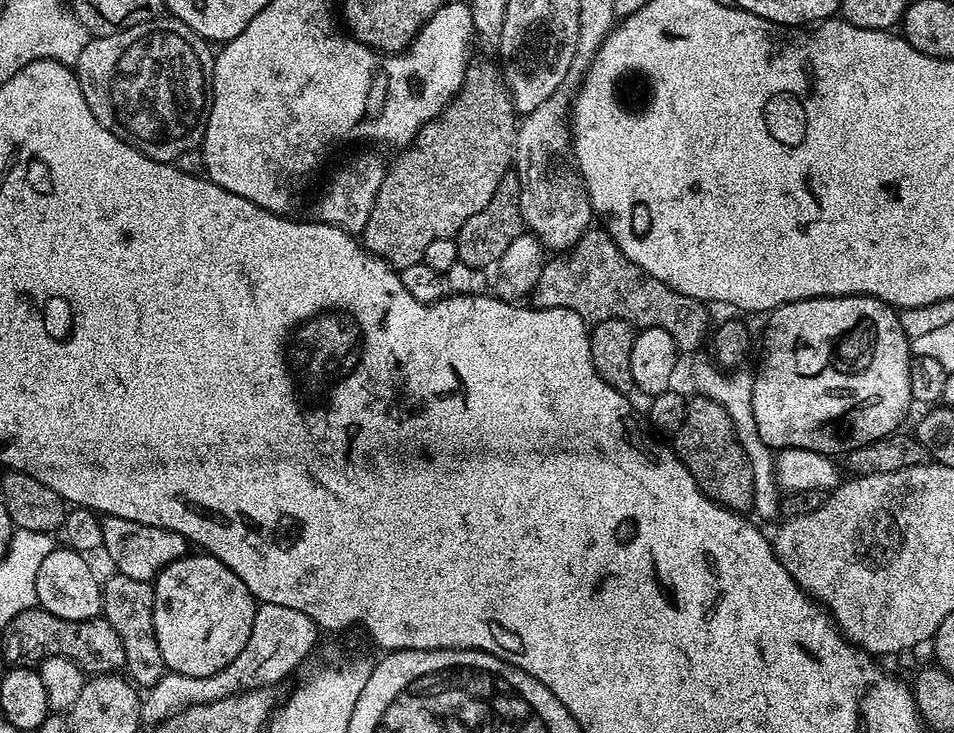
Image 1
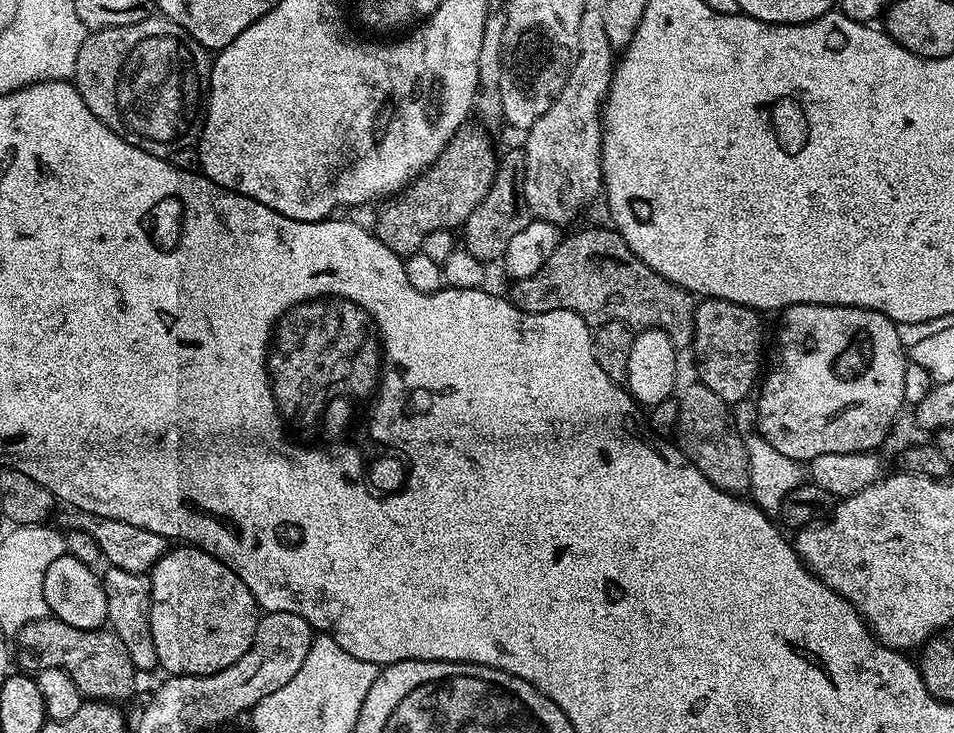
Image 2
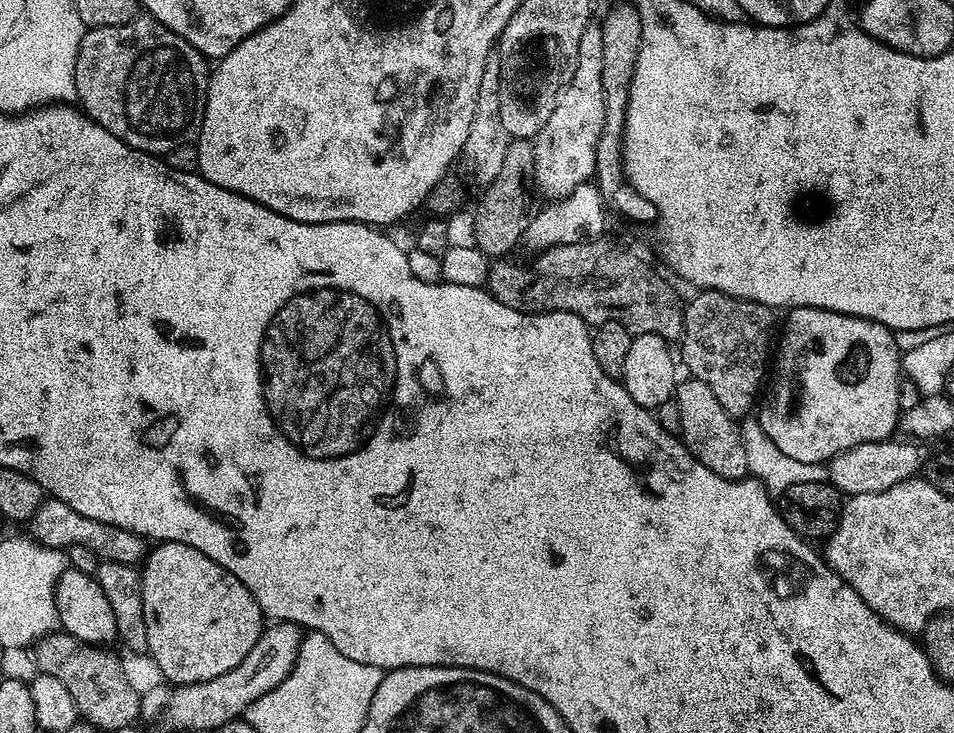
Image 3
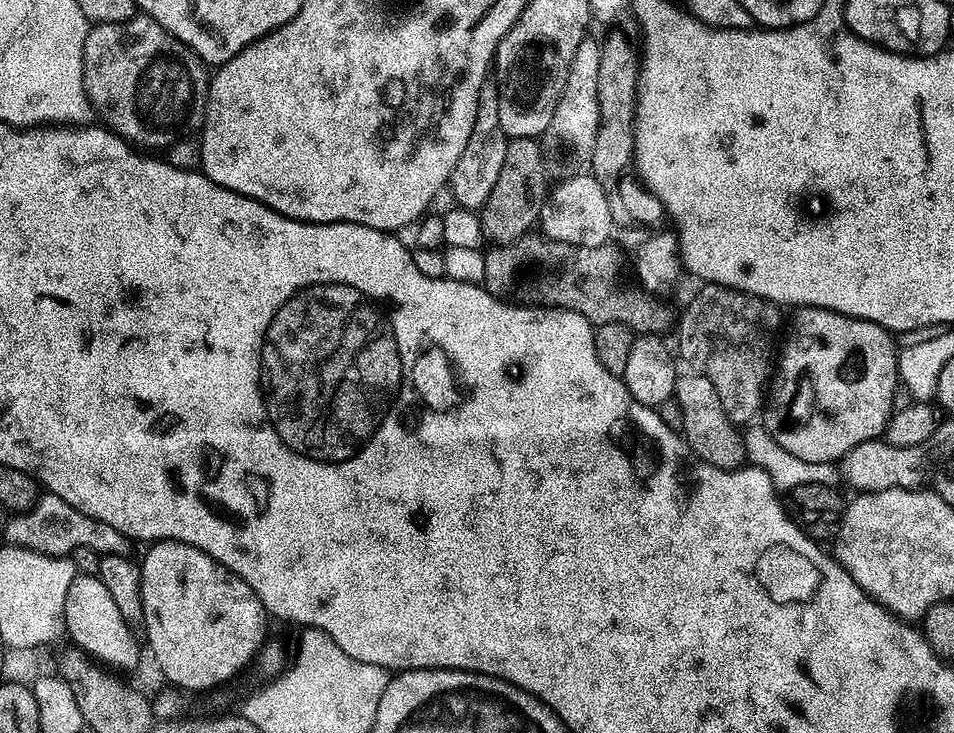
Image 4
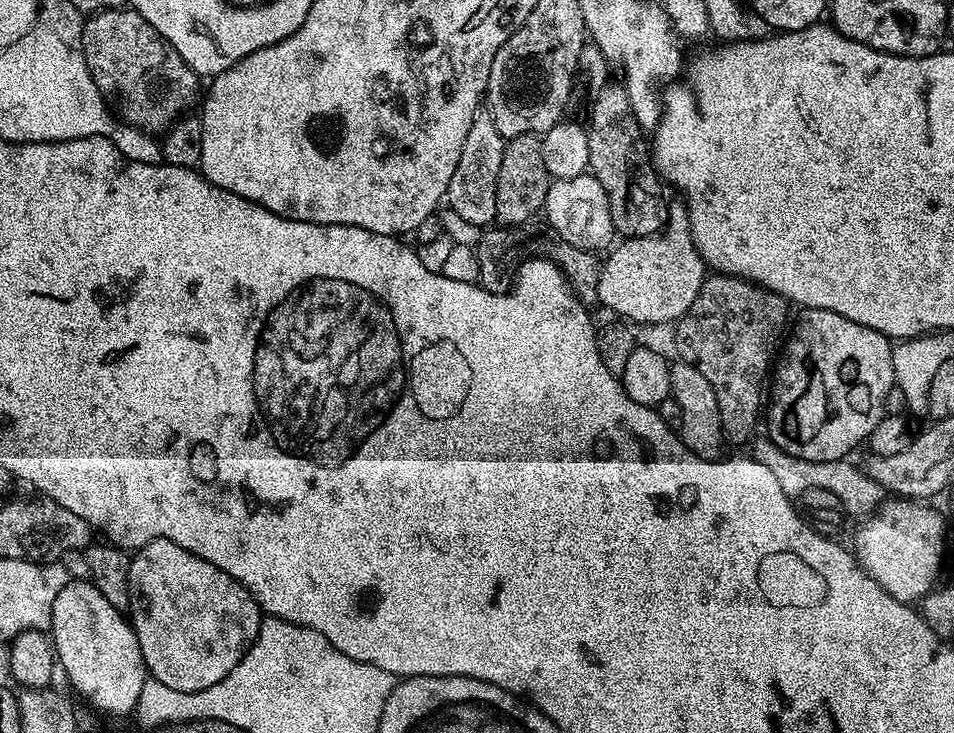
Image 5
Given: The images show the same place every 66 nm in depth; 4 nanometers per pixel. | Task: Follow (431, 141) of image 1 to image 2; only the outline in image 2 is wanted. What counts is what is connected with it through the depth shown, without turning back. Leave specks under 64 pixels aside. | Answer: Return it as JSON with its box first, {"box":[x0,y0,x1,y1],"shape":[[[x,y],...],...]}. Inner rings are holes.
{"box":[376,126,498,258],"shape":[[[465,126],[450,138],[438,158],[425,172],[416,177],[402,192],[383,205],[376,216],[376,237],[402,258],[419,252],[422,242],[434,230],[456,230],[466,223],[470,214],[486,198],[496,177],[498,152],[492,149],[485,129]]]}

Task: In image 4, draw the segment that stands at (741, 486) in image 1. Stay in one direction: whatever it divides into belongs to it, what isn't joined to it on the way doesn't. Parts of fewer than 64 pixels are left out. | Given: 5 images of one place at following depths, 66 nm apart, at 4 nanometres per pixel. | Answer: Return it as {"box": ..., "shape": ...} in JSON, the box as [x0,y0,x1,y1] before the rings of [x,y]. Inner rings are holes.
{"box":[675,370,745,468],"shape":[[[684,370],[676,377],[675,398],[682,406],[685,428],[682,433],[691,455],[696,460],[705,460],[715,468],[738,468],[745,463],[744,437],[741,429],[722,410],[722,402],[718,398],[718,390],[714,390],[714,382],[701,372]]]}

